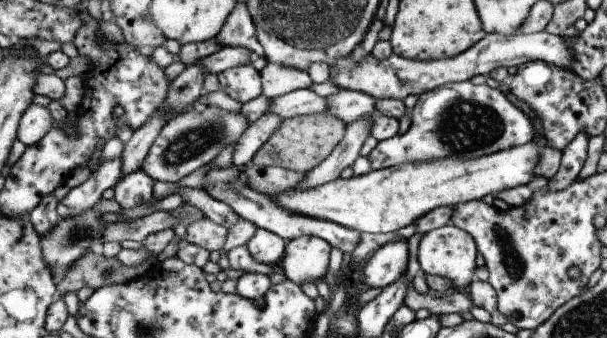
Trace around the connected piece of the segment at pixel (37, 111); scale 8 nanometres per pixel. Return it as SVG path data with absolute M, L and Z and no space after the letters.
M30 103L20 115L16 139L25 147L33 145L47 133L52 121L46 108Z

